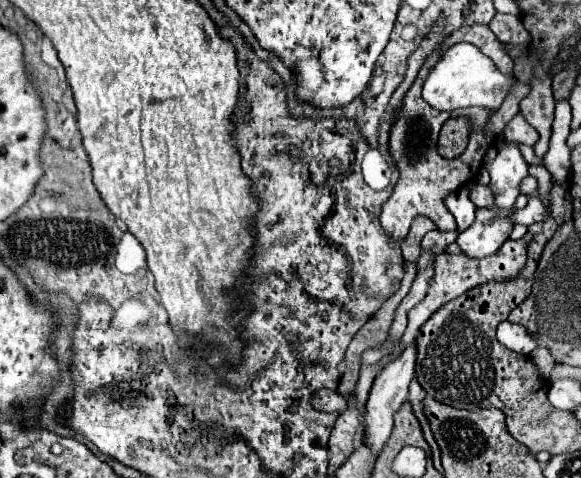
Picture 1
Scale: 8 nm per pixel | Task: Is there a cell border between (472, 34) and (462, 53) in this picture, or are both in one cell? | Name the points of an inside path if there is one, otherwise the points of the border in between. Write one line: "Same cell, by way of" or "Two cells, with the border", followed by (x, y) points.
Two cells, with the border (452, 47), (461, 42), (474, 44), (481, 52), (484, 52), (489, 58), (493, 59), (493, 62), (498, 65), (498, 69), (505, 76), (514, 76)

